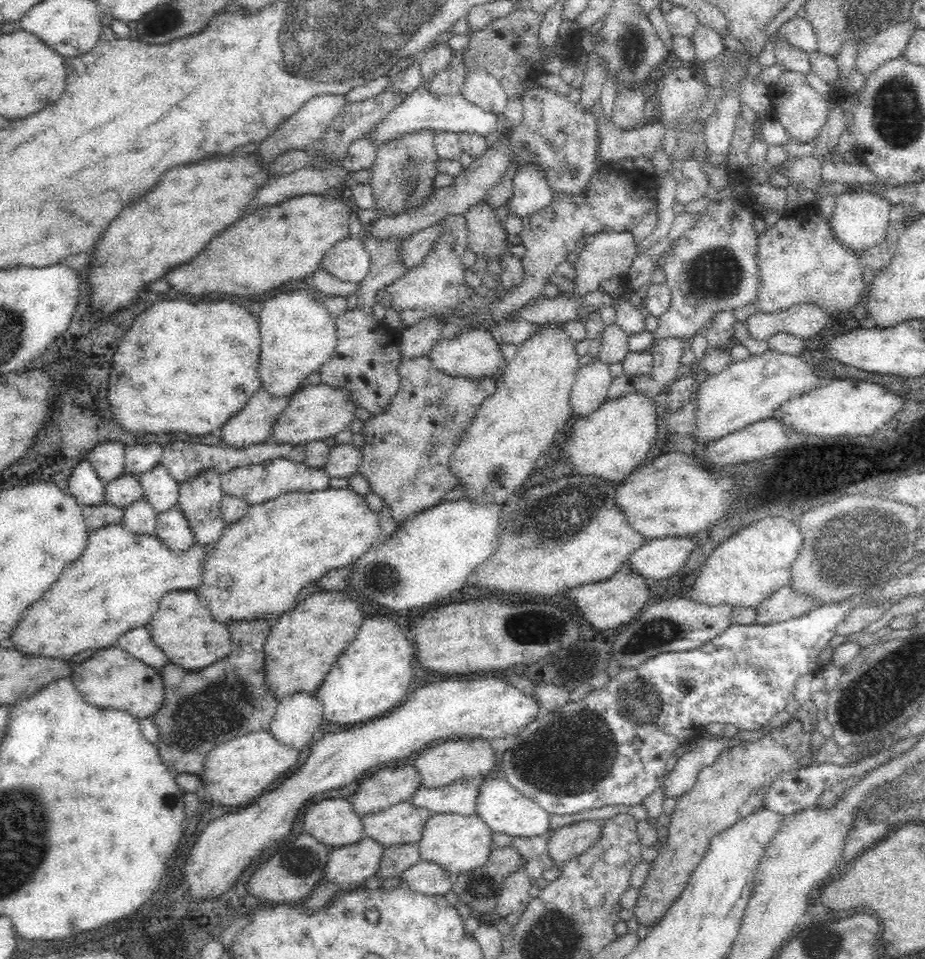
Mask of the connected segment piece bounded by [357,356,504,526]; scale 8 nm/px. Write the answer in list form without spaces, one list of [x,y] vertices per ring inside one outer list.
[[[427,356],[401,360],[398,366],[400,386],[396,394],[380,412],[370,413],[360,426],[359,433],[362,434],[364,444],[359,447],[362,460],[357,472],[368,483],[369,492],[382,500],[390,512],[390,518],[398,526],[412,515],[442,502],[443,495],[456,485],[456,479],[449,475],[449,456],[476,408],[486,396],[492,394],[503,372],[504,364],[501,364],[498,372],[490,376],[450,376],[435,368]]]

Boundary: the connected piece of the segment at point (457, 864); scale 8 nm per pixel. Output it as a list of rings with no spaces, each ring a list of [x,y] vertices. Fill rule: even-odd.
[[[442,812],[442,814],[433,815],[428,820],[422,839],[419,841],[422,859],[441,862],[453,875],[472,871],[490,858],[495,847],[492,834],[492,828],[482,816],[463,816],[458,812]]]

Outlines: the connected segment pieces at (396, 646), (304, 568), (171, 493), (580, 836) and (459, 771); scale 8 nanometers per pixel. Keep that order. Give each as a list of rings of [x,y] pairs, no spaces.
[[[368,618],[360,624],[355,632],[354,640],[345,648],[333,662],[331,669],[326,673],[322,684],[316,688],[313,698],[319,704],[319,714],[323,722],[334,726],[354,726],[360,722],[368,722],[376,716],[385,716],[404,701],[406,686],[410,684],[410,670],[412,662],[408,660],[412,652],[408,652],[408,640],[404,634],[386,618]]]
[[[328,488],[318,492],[292,492],[278,496],[278,498],[269,500],[256,506],[249,506],[246,514],[232,526],[224,527],[218,540],[207,548],[203,554],[199,566],[199,581],[193,586],[196,598],[208,607],[212,620],[220,626],[227,626],[232,622],[268,622],[284,612],[288,612],[297,606],[308,592],[308,588],[320,586],[320,580],[338,568],[343,568],[356,560],[370,545],[376,544],[380,539],[380,530],[378,526],[378,517],[368,509],[364,497],[356,496],[346,489]]]
[[[160,466],[138,479],[144,499],[156,515],[164,514],[177,506],[179,484]]]
[[[580,820],[566,824],[552,832],[547,850],[554,857],[555,864],[570,860],[601,840],[604,830],[604,821],[599,820]]]
[[[473,736],[450,738],[427,746],[415,760],[415,765],[422,773],[422,785],[436,788],[450,784],[460,777],[469,777],[478,773],[488,773],[499,767],[496,762],[496,750],[492,748],[488,737]]]

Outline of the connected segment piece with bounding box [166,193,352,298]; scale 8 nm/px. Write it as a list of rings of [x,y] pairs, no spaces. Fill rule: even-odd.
[[[303,194],[276,206],[260,208],[236,220],[212,240],[196,258],[174,268],[166,279],[178,291],[206,296],[262,296],[288,282],[309,279],[325,250],[350,234],[352,208],[320,194]]]

